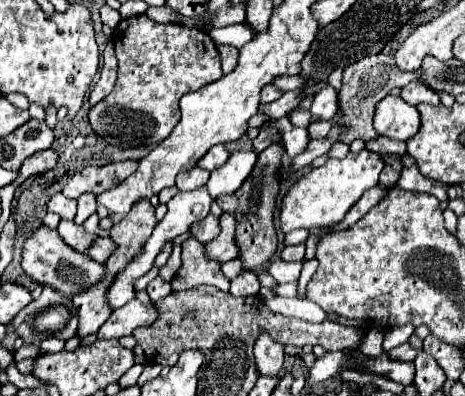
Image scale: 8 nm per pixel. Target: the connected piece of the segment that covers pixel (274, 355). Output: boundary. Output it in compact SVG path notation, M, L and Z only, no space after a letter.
M262 332L254 344L254 358L260 374L278 376L284 362L284 346L272 336L268 336L268 332Z

